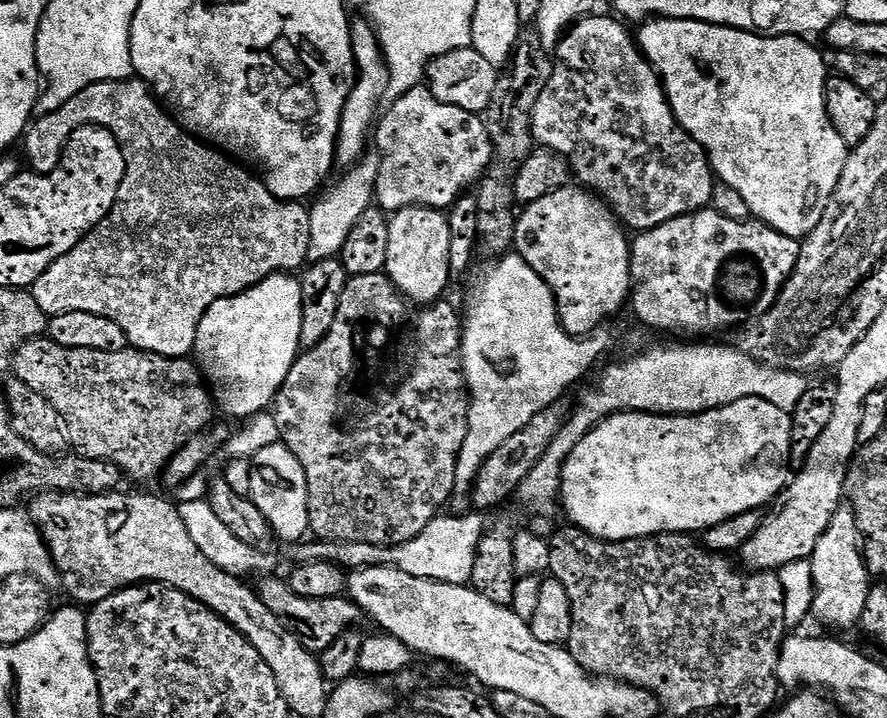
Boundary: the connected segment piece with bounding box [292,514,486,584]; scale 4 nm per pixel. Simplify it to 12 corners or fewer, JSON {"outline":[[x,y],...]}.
{"outline":[[441,514],[410,542],[300,542],[296,564],[386,566],[468,584],[486,525]]}

